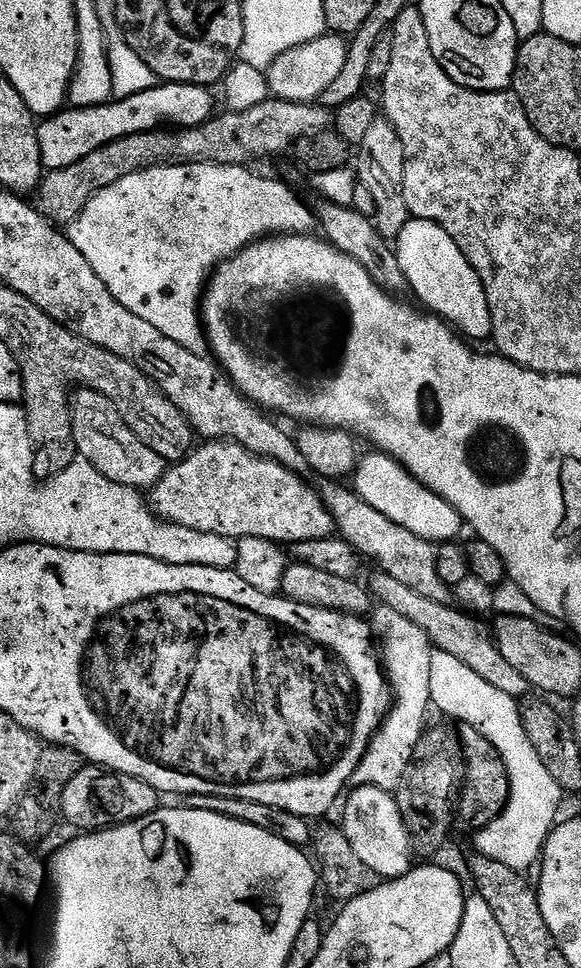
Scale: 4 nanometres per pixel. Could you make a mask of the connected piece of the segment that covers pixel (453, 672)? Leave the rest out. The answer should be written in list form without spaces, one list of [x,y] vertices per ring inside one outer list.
[[[439,650],[434,652],[430,679],[431,707],[433,709],[444,708],[445,714],[453,716],[456,722],[468,724],[474,730],[478,730],[478,734],[482,734],[482,738],[486,738],[490,742],[490,746],[494,746],[494,750],[498,750],[498,754],[506,766],[506,774],[510,778],[510,798],[507,806],[504,807],[504,813],[475,833],[475,851],[502,866],[510,866],[510,870],[521,874],[527,873],[527,868],[532,863],[533,867],[541,859],[548,835],[552,833],[558,823],[558,817],[561,815],[559,812],[562,790],[558,786],[558,782],[554,782],[550,770],[546,770],[546,766],[542,766],[542,758],[538,758],[538,750],[534,750],[530,738],[526,738],[526,730],[522,726],[520,717],[521,705],[518,703],[517,697],[502,694],[502,690],[494,690],[494,686],[490,686],[490,682],[486,682],[474,670],[470,670],[470,666],[456,660],[449,652]]]

